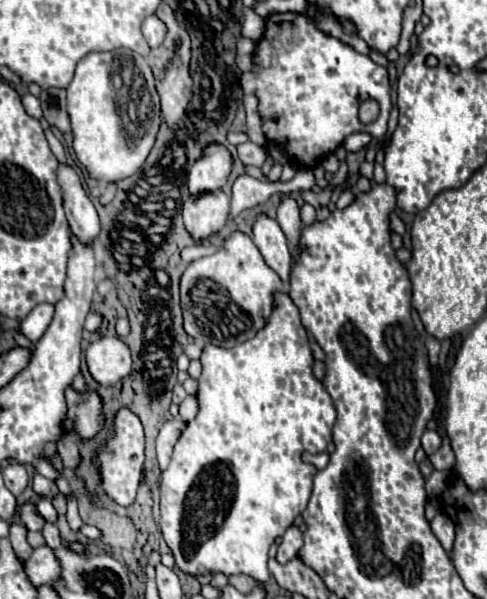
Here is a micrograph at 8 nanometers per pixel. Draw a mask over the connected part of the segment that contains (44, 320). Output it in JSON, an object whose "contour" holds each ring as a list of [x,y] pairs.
{"contour":[[[39,303],[23,321],[19,321],[17,331],[23,333],[31,343],[37,343],[45,329],[49,327],[53,319],[53,305],[49,303]]]}

